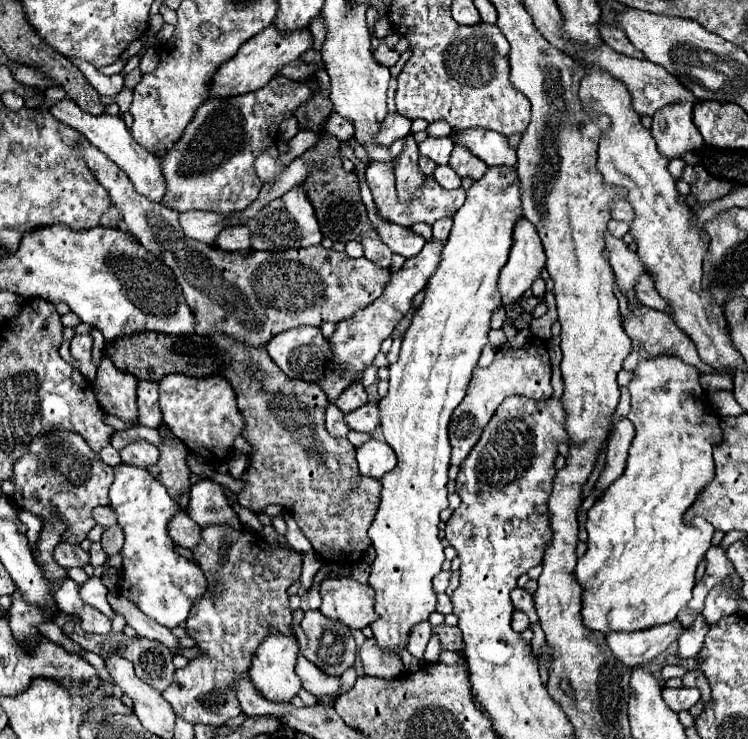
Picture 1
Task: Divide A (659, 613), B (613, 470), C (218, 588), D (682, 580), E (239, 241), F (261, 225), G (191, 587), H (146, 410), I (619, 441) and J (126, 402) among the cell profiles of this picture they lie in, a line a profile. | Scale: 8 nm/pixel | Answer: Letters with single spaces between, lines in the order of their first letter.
A D
B I
C
E
F
G
H
J

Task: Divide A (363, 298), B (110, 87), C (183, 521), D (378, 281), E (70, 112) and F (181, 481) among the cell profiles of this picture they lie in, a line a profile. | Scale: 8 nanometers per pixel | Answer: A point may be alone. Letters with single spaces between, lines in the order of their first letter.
A D
B
C
E
F

